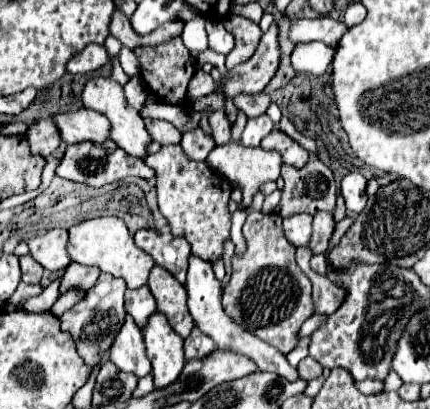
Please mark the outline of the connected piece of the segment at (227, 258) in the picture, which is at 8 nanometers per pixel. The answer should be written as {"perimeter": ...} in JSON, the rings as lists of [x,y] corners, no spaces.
{"perimeter":[[[228,240],[223,245],[223,261],[225,265],[226,275],[224,279],[221,281],[221,288],[224,289],[225,286],[228,284],[231,273],[232,273],[232,267],[231,267],[231,258],[234,254],[235,246],[231,242],[231,240]]]}

